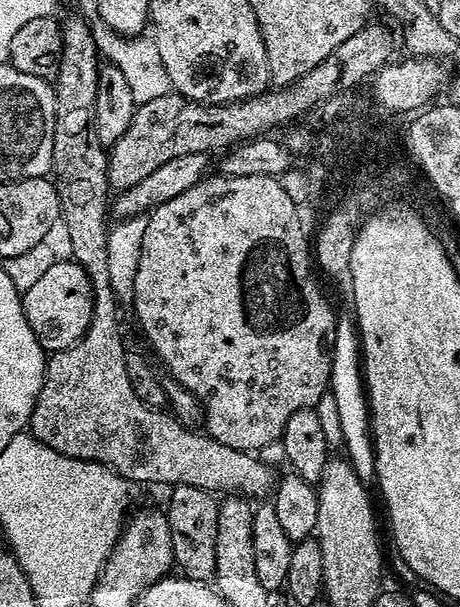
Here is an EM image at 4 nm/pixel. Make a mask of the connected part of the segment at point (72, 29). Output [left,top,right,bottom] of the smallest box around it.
[28,17,276,498]

